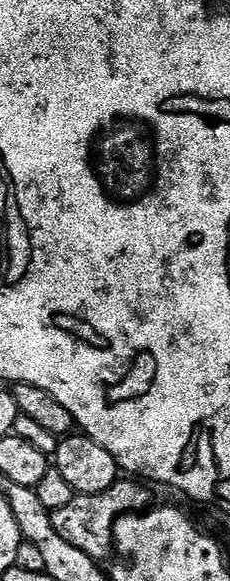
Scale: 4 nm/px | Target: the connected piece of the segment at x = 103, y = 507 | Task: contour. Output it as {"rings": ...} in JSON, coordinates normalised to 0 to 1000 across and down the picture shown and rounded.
{"rings":[[[522,824],[491,831],[491,838],[474,838],[474,845],[439,845],[422,852],[330,852],[300,866],[283,866],[283,873],[222,883],[222,898],[265,928],[317,935],[335,948],[370,948],[370,955],[387,955],[417,969],[448,969],[491,952],[509,892],[543,883],[635,878],[661,867],[657,849],[635,838],[604,824]]]}

